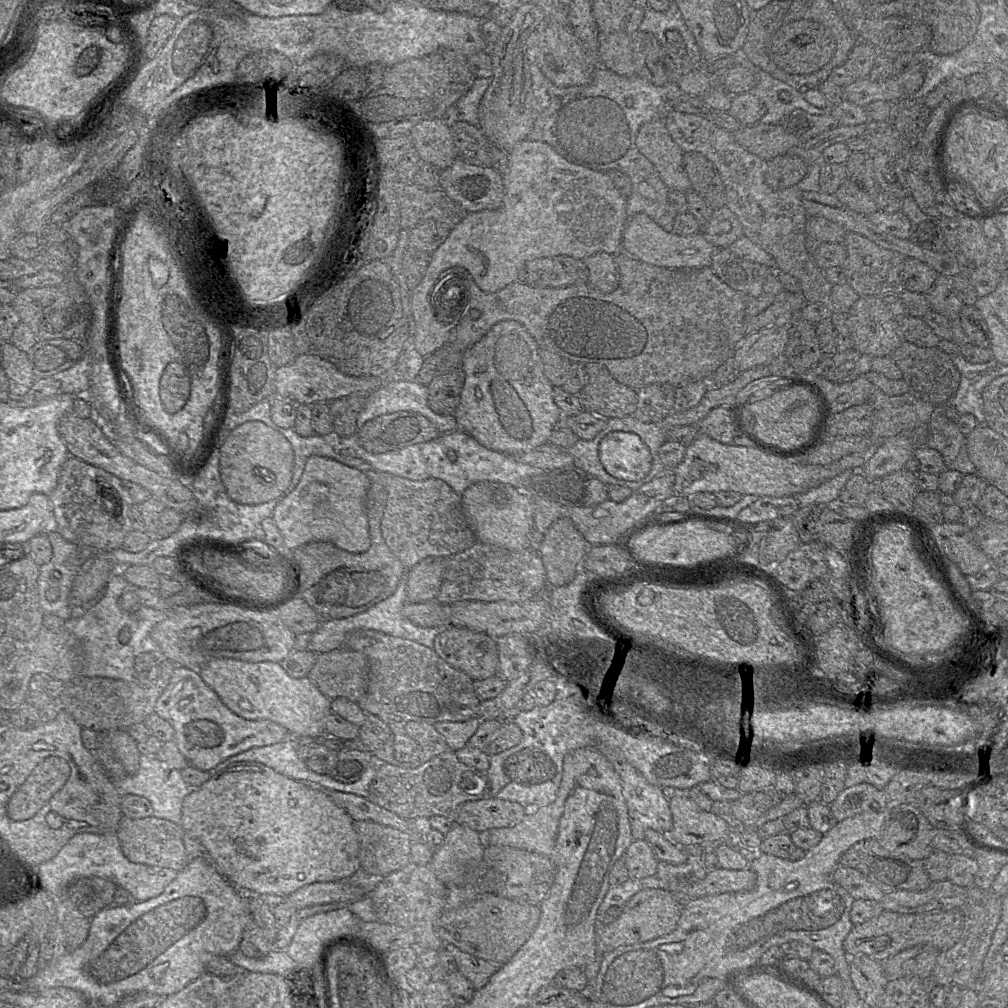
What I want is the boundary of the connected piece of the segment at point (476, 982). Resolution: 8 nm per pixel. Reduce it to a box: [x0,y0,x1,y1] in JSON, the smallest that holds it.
[443,944,500,990]

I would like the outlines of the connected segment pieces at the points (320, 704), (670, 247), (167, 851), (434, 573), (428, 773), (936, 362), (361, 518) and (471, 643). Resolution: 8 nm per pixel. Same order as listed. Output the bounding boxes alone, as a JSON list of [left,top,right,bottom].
[[199,658,332,739],[623,213,716,268],[116,816,190,872],[407,557,444,603],[367,750,486,823],[865,341,960,406],[272,455,371,553],[433,626,498,681]]

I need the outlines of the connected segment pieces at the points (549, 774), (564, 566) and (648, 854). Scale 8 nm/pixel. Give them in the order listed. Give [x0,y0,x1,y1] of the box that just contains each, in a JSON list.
[[503,748,555,784],[538,518,589,586],[623,840,658,880]]

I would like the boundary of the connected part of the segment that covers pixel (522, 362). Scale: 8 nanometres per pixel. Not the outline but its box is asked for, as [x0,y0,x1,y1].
[453,320,563,455]

